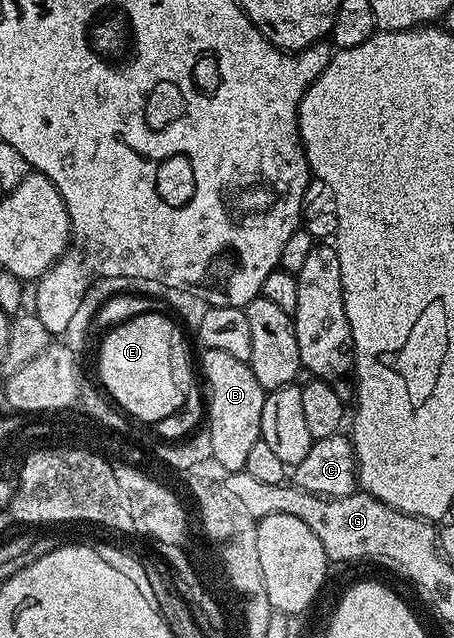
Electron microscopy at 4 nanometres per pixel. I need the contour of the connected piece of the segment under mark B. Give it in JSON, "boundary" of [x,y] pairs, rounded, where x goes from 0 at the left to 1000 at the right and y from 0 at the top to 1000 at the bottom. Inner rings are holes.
{"boundary":[[[452,547],[445,558],[445,589],[454,594],[454,627],[463,635],[454,646],[463,650],[458,672],[467,687],[469,726],[480,726],[491,734],[491,741],[535,738],[546,724],[546,712],[555,699],[564,699],[577,680],[573,668],[573,649],[581,649],[581,630],[588,613],[564,599],[564,586],[555,586],[548,569],[529,561],[511,561],[511,555],[493,555],[493,549]]]}

